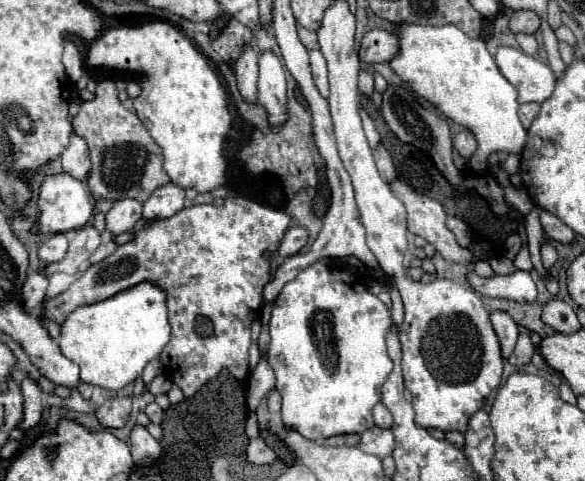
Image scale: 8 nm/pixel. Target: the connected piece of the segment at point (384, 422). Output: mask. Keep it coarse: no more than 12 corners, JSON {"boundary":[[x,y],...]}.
{"boundary":[[376,404],[374,422],[380,428],[392,426],[392,414]]}

